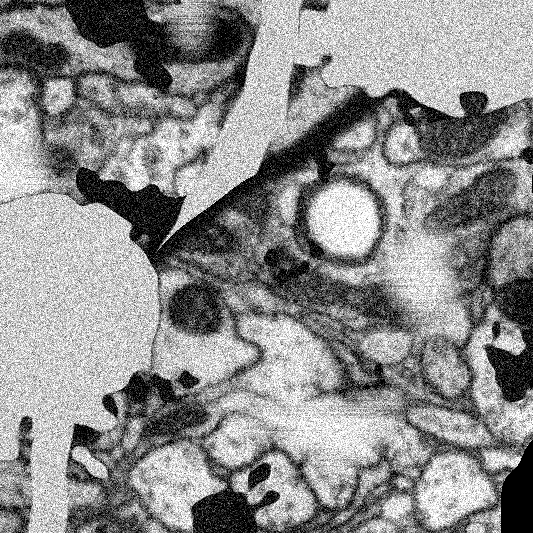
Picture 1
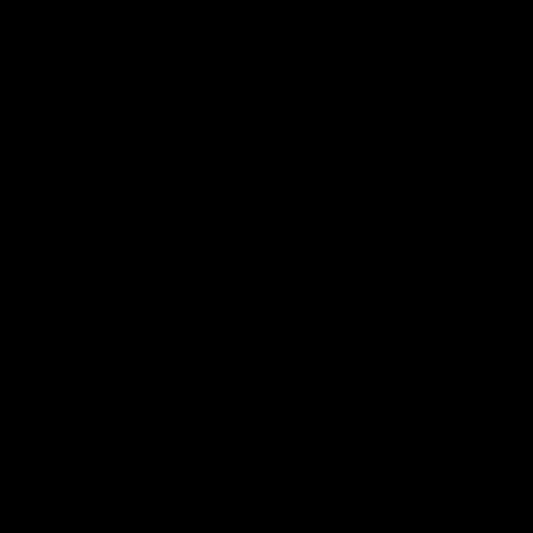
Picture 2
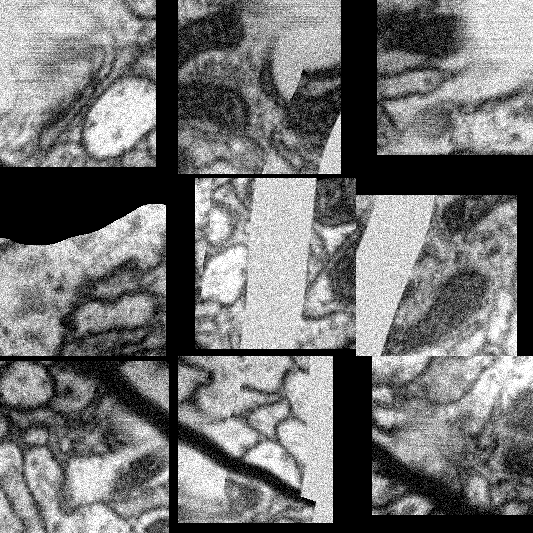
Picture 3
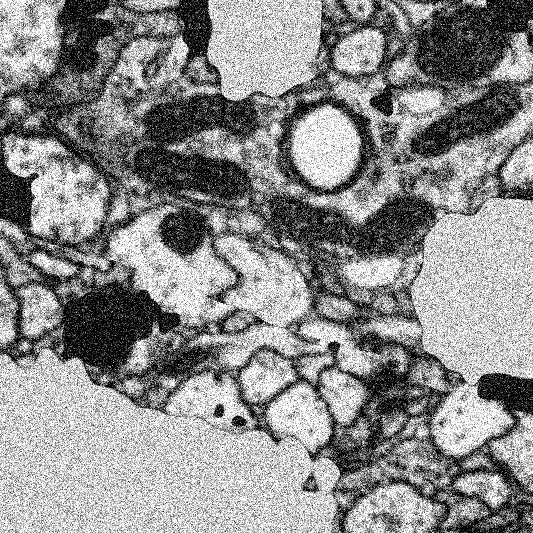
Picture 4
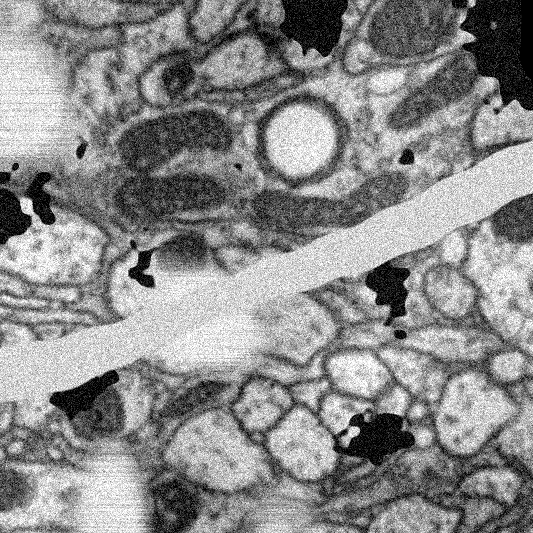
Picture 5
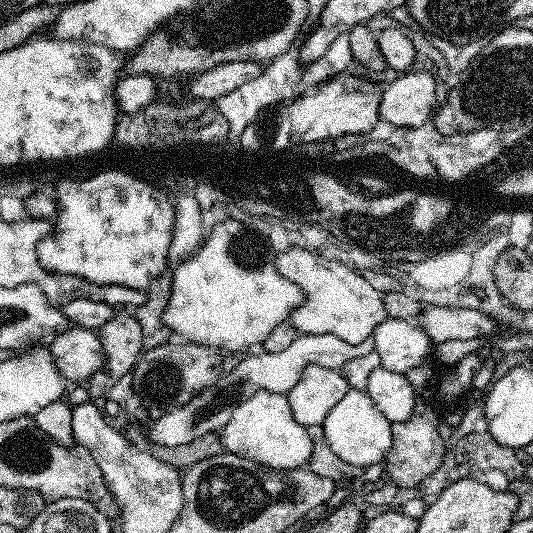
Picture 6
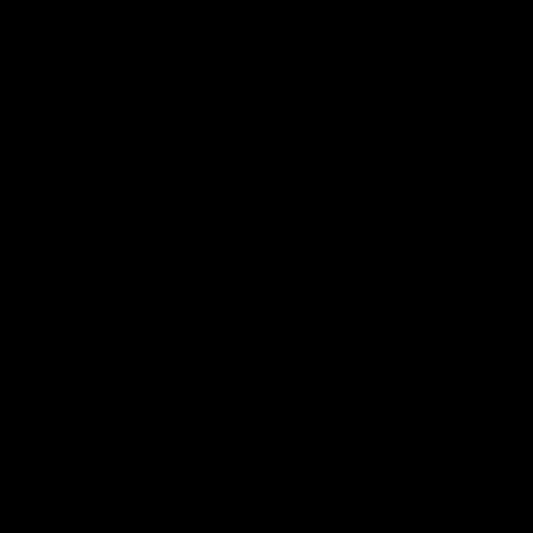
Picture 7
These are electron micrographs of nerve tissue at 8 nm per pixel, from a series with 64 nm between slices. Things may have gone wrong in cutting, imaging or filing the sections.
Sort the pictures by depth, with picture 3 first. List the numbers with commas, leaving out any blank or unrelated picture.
3, 6, 4, 5, 1

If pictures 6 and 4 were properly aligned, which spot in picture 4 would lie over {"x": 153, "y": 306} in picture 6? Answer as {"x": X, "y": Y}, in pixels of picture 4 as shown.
{"x": 112, "y": 269}

